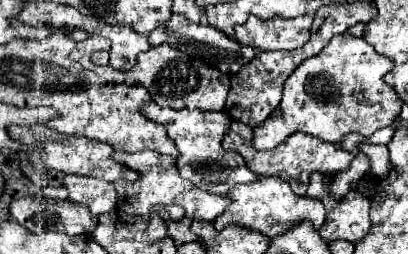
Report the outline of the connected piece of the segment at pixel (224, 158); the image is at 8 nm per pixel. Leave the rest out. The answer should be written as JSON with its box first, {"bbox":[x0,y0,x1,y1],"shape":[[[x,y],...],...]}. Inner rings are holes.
{"bbox":[142,102,258,194],"shape":[[[146,102],[142,108],[142,114],[150,118],[152,122],[166,128],[168,138],[174,140],[178,148],[178,172],[182,178],[194,182],[200,190],[212,192],[212,194],[226,194],[240,182],[254,182],[258,176],[248,170],[244,158],[236,152],[228,152],[220,146],[222,134],[226,134],[228,116],[224,112],[200,112],[200,110],[172,110],[172,108],[160,108],[156,102]]]}

